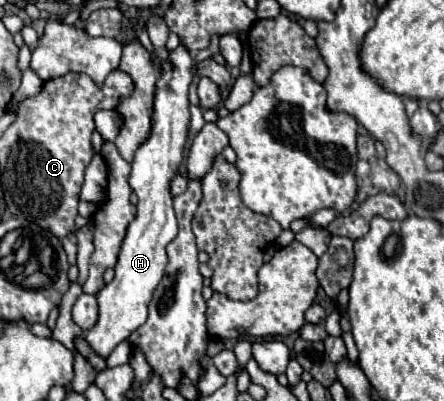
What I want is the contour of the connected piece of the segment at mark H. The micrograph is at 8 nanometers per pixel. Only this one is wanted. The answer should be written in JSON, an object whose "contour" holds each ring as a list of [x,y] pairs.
{"contour":[[[179,45],[175,51],[169,53],[169,61],[173,63],[173,69],[163,71],[157,81],[151,135],[137,149],[135,161],[131,165],[129,185],[139,197],[137,215],[127,227],[119,261],[115,265],[115,279],[97,293],[99,321],[95,323],[93,329],[83,333],[87,343],[95,349],[95,353],[99,353],[105,359],[115,349],[115,345],[125,341],[137,327],[145,323],[147,305],[167,265],[165,247],[175,239],[175,233],[177,233],[177,219],[173,211],[173,197],[169,193],[169,183],[175,177],[175,171],[183,159],[183,145],[189,129],[187,93],[193,81],[193,71],[191,71],[193,57],[183,45]]]}

